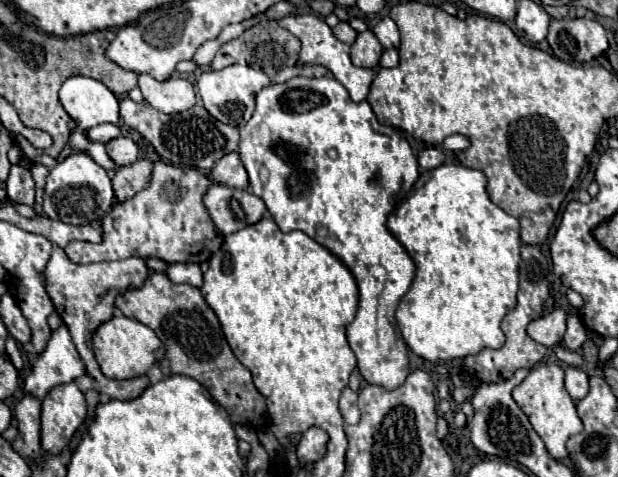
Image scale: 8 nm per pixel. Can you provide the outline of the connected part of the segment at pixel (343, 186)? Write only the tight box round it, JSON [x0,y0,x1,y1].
[240,75,420,391]

